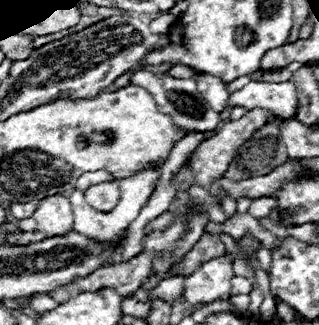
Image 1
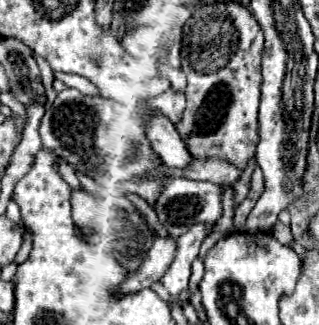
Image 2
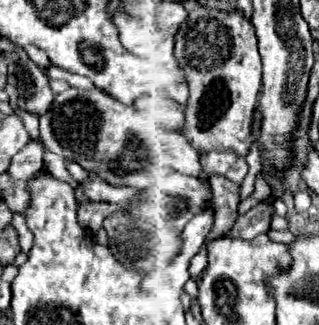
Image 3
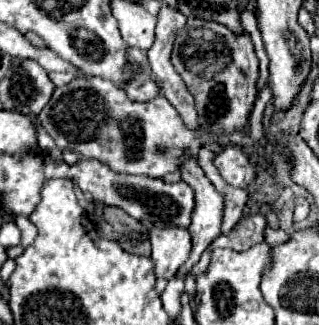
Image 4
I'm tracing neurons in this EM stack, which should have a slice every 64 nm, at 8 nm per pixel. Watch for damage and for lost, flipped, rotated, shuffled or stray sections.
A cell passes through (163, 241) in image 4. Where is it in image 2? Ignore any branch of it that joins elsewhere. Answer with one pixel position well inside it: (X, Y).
(163, 252)

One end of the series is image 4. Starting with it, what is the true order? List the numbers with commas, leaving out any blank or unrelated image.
4, 3, 2, 1

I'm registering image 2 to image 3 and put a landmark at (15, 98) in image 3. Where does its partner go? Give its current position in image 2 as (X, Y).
(13, 96)

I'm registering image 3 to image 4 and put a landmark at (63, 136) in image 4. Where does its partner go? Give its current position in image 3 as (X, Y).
(63, 143)

